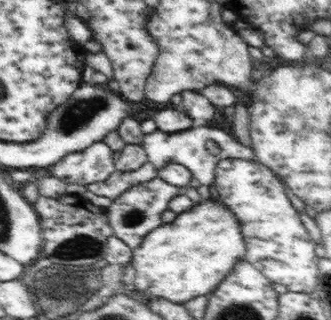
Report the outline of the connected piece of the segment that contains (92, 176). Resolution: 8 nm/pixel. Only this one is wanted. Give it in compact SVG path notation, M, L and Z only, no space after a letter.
M95 142L85 150L71 152L51 165L51 174L67 184L90 185L101 182L116 171L116 153L103 142Z

